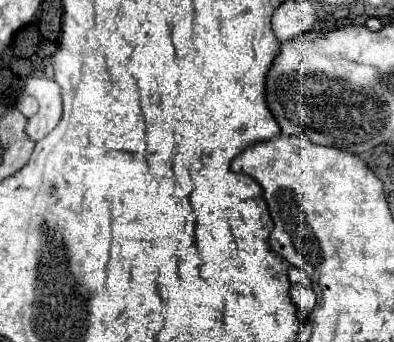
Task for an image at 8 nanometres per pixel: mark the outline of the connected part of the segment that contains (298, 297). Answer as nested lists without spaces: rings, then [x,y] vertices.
[[[293,285],[293,289],[291,289],[291,295],[293,295],[293,301],[295,301],[297,309],[299,309],[299,315],[301,315],[299,319],[301,319],[301,321],[305,321],[305,319],[307,319],[307,315],[313,311],[315,303],[317,303],[317,297],[315,297],[313,289],[309,289],[309,287],[299,287],[299,285]]]

